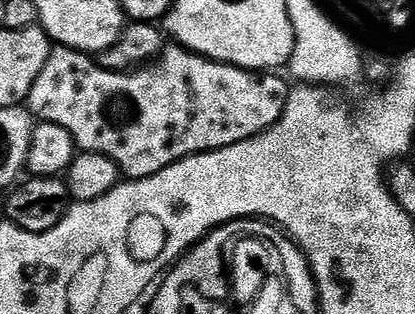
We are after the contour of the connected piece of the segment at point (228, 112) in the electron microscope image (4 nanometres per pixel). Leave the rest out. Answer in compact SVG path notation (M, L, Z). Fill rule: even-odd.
M56 45L53 46L46 65L42 65L42 73L38 73L38 81L34 81L34 85L30 89L26 106L39 122L62 125L62 129L66 129L71 133L72 140L80 151L93 151L99 155L110 157L110 161L114 161L119 165L121 176L127 177L129 180L145 179L170 165L174 165L178 161L189 159L191 155L201 155L204 151L220 151L224 147L238 145L242 141L262 134L263 131L270 130L282 117L282 113L288 104L288 92L290 90L289 80L287 78L285 78L286 80L279 79L276 75L279 74L248 71L244 67L232 67L229 63L218 63L215 59L207 59L205 55L195 55L194 52L187 51L187 49L179 45L165 46L158 58L147 64L143 69L107 71L100 67L95 58L89 57L85 52L75 51L72 47Z

